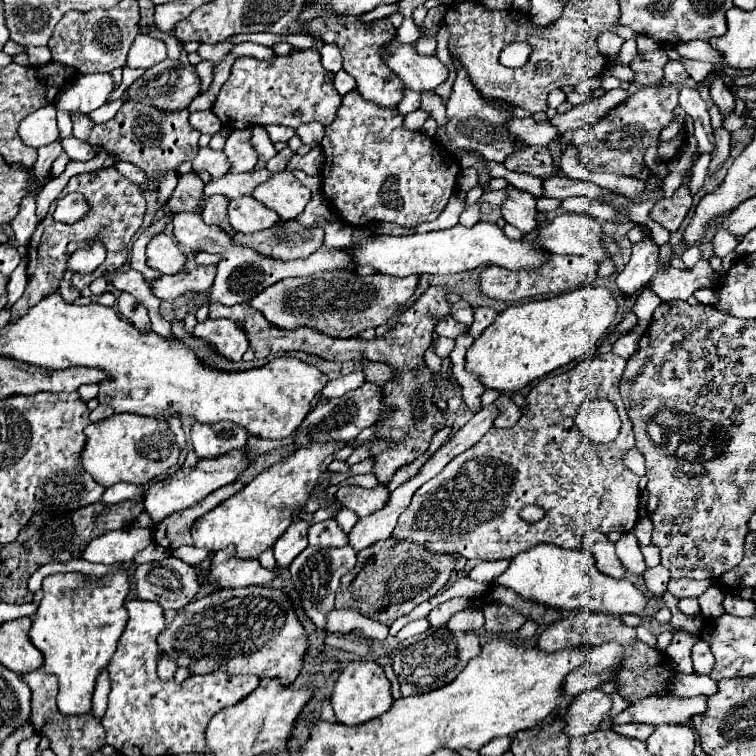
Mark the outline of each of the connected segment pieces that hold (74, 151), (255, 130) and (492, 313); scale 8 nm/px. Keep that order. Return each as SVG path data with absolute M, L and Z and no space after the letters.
M69 137L69 139L61 139L61 145L71 161L91 161L95 157L95 149L87 145L87 141Z
M262 126L251 127L251 145L253 145L253 149L257 151L261 163L265 163L265 161L269 161L273 155L277 155L277 151L275 151L275 147L273 147L267 131L265 131Z
M475 307L475 309L473 309L475 321L473 321L469 333L471 333L473 337L479 337L479 333L483 333L483 329L489 327L489 325L495 321L497 315L499 315L499 313L497 313L495 309L491 309L491 307Z

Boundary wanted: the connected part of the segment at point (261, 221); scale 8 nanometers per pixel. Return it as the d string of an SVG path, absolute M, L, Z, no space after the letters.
M251 195L233 199L229 205L229 223L239 233L255 233L267 229L279 221L279 215L255 201Z

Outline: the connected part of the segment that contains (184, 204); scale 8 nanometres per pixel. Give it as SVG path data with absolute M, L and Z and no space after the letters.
M185 173L185 175L177 175L179 183L173 191L173 195L169 197L167 205L173 213L179 211L195 211L199 209L199 199L201 199L201 191L203 191L203 181L197 173Z

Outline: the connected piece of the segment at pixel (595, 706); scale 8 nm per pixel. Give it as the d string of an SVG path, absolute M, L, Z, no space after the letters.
M589 689L581 693L567 709L567 721L563 733L567 737L579 737L589 731L595 731L609 713L609 709L611 699L599 689Z

